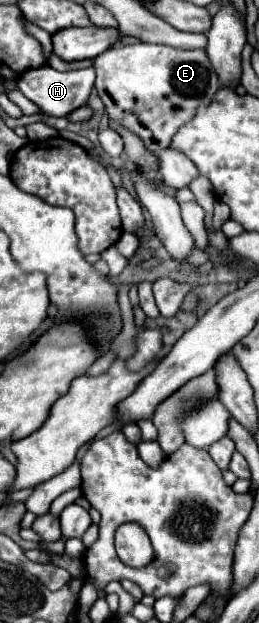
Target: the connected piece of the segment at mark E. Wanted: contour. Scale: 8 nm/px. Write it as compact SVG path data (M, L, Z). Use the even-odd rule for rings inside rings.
M134 43L134 45L120 45L112 47L106 53L98 55L94 59L94 69L96 69L96 89L100 99L106 105L108 117L120 121L124 127L134 131L146 145L148 151L162 151L170 145L170 139L174 133L188 123L194 117L196 107L202 103L210 103L212 95L218 91L220 83L216 79L216 71L208 61L208 55L204 51L178 51L168 45L152 45L152 43Z

